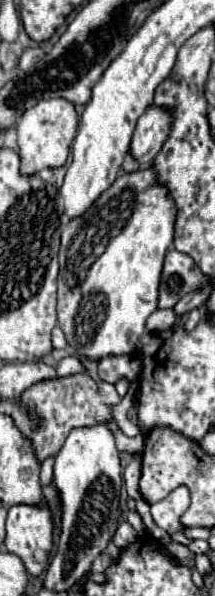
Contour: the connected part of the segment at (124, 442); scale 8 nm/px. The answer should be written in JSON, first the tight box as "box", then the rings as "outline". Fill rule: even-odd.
{"box":[105,421,145,453],"outline":[[[107,421],[105,425],[115,433],[115,443],[117,443],[117,449],[119,452],[133,453],[137,451],[137,448],[138,452],[143,451],[145,438],[142,433],[139,433],[135,437],[127,437],[127,435],[117,427],[117,423],[115,423],[115,421]],[[136,442],[138,442],[138,446]]]}

